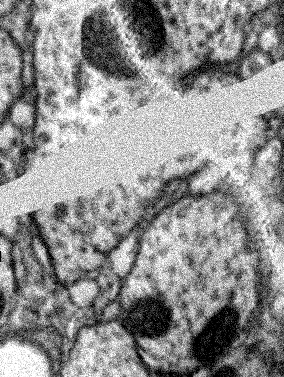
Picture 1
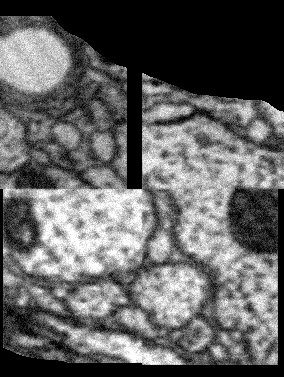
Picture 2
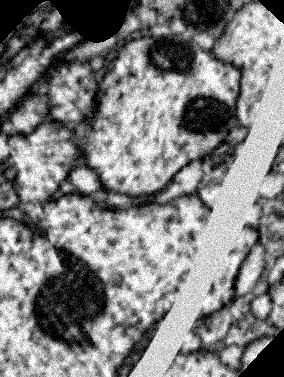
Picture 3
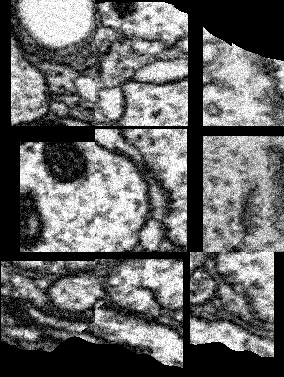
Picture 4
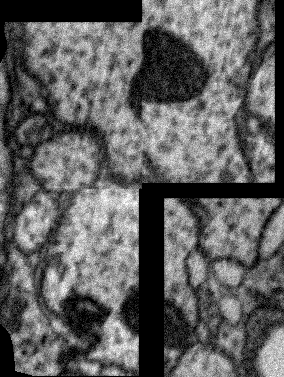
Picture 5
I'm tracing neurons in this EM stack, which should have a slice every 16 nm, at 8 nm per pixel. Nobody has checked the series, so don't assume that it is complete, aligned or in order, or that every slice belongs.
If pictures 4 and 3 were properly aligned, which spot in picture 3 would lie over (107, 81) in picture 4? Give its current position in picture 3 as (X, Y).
(267, 217)

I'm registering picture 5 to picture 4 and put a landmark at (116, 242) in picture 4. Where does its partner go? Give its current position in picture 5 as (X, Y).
(89, 196)

